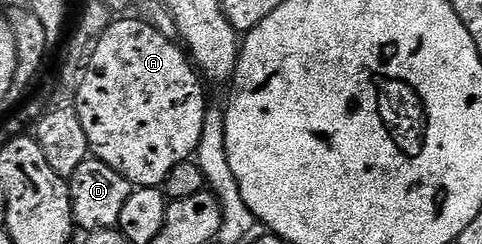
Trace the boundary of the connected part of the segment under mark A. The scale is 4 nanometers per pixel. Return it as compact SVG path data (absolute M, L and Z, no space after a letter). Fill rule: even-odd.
M141 17L138 18L122 18L119 22L118 19L111 21L108 29L100 36L100 40L90 57L90 63L86 65L86 72L77 83L77 86L79 86L76 109L80 116L80 124L84 124L84 136L88 136L90 154L93 157L99 158L104 164L108 164L108 168L116 168L116 172L120 172L120 176L124 176L129 180L131 187L161 187L166 181L168 172L172 172L172 168L176 168L176 164L189 162L195 157L198 145L202 139L202 133L204 132L204 120L206 119L208 101L206 102L206 94L202 91L203 79L200 77L193 61L188 57L187 51L174 38L164 36L149 22Z

